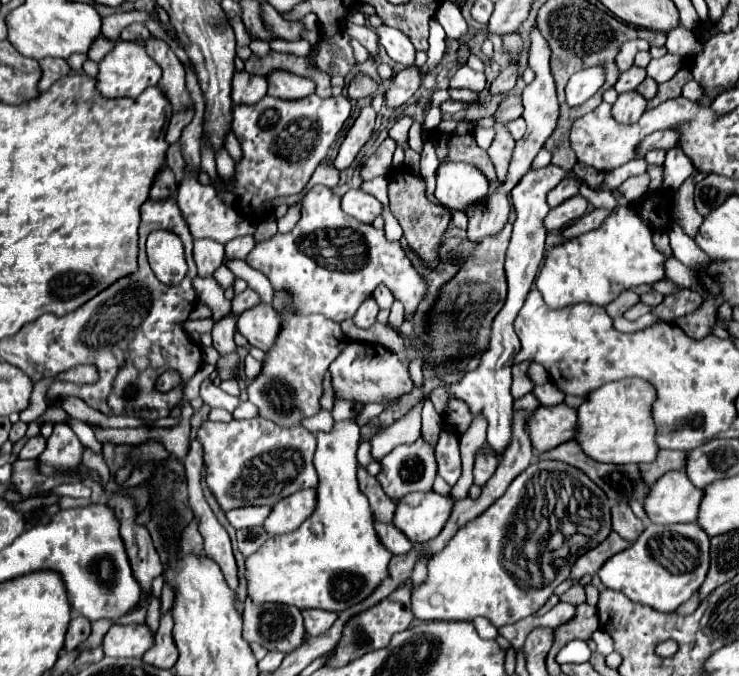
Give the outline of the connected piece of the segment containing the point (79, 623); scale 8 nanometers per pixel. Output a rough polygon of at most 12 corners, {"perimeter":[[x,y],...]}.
{"perimeter":[[75,616],[63,648],[75,650],[91,634],[91,622]]}

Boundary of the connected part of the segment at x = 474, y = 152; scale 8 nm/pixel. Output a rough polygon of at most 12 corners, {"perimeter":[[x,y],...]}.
{"perimeter":[[473,132],[451,134],[443,162],[465,162],[495,180],[495,168]]}

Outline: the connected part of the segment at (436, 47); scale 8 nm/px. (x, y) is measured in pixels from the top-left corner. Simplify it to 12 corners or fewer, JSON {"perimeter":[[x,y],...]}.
{"perimeter":[[436,19],[429,23],[428,59],[424,76],[441,61],[446,33]]}

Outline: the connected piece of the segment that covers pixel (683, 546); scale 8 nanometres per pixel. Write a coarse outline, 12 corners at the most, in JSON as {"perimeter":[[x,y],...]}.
{"perimeter":[[649,524],[599,570],[633,602],[675,612],[703,584],[699,524]]}

